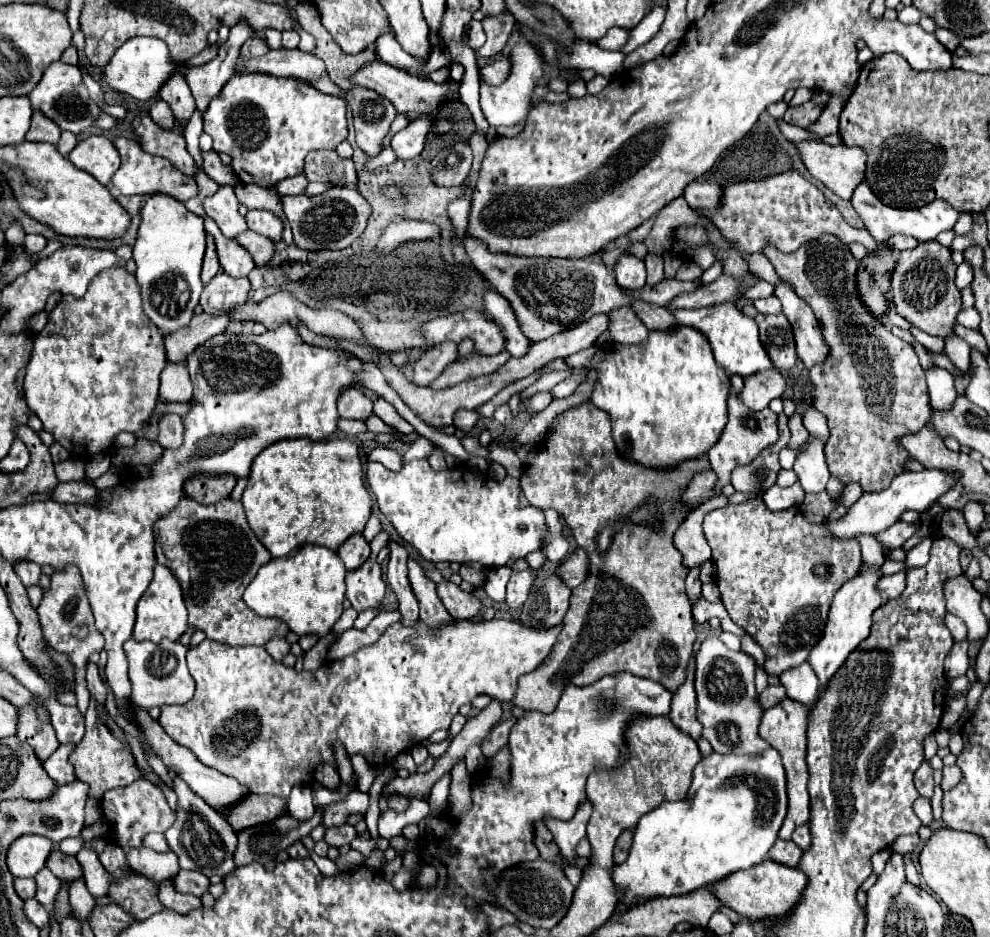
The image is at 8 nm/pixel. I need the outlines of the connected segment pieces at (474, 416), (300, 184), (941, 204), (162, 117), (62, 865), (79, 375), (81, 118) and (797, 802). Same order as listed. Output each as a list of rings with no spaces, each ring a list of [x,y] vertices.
[[[458,410],[454,415],[454,425],[460,430],[468,433],[479,420],[477,411]]]
[[[300,174],[300,176],[292,176],[288,180],[282,180],[280,184],[276,184],[274,190],[278,192],[278,196],[288,196],[288,194],[302,194],[306,186],[308,186],[308,180],[304,178],[304,174]]]
[[[862,182],[856,190],[854,190],[854,196],[852,196],[852,206],[856,208],[856,212],[860,214],[862,222],[864,222],[864,228],[872,234],[874,240],[878,242],[884,242],[888,240],[888,236],[896,236],[896,234],[908,234],[908,236],[916,236],[920,242],[928,242],[928,240],[934,240],[940,232],[946,232],[946,230],[952,230],[956,220],[960,218],[958,210],[954,210],[948,202],[944,200],[934,200],[930,202],[928,206],[924,208],[914,208],[914,210],[900,210],[900,208],[890,208],[886,204],[882,204],[874,194],[872,190],[868,188],[866,182]]]
[[[158,99],[149,109],[149,115],[158,126],[172,128],[174,126],[174,116],[169,105],[162,99]]]
[[[54,848],[50,852],[50,856],[46,860],[46,868],[62,882],[72,882],[82,876],[82,866],[78,864],[76,856],[68,856],[68,854],[60,852],[58,848]]]
[[[110,268],[104,270],[96,276],[96,280],[92,280],[88,292],[82,298],[74,298],[74,296],[62,296],[62,302],[48,314],[48,324],[44,326],[44,330],[36,336],[34,340],[34,350],[32,350],[32,358],[28,362],[26,368],[26,376],[24,376],[24,392],[26,392],[26,400],[28,406],[32,408],[32,412],[42,420],[44,430],[48,430],[50,434],[54,434],[56,442],[60,442],[70,454],[74,456],[82,456],[82,460],[92,458],[100,452],[106,452],[116,436],[120,432],[132,432],[136,434],[152,416],[156,402],[158,402],[158,386],[160,386],[160,372],[164,370],[166,364],[166,350],[164,350],[164,336],[160,334],[160,330],[156,328],[156,324],[152,324],[152,320],[148,320],[148,316],[144,316],[142,310],[142,299],[140,288],[136,286],[136,280],[132,274],[126,272],[126,268]]]
[[[64,62],[50,64],[46,68],[40,84],[30,92],[28,98],[30,98],[34,110],[42,110],[50,120],[56,120],[56,124],[62,130],[70,130],[74,134],[90,128],[94,124],[94,118],[100,114],[100,108],[88,96],[80,68],[64,64]]]
[[[786,698],[776,708],[764,712],[760,722],[760,738],[764,738],[772,748],[782,756],[782,764],[788,778],[788,816],[780,828],[780,838],[790,840],[794,828],[810,820],[810,796],[808,796],[808,768],[806,768],[806,728],[808,728],[808,710],[806,706]]]

